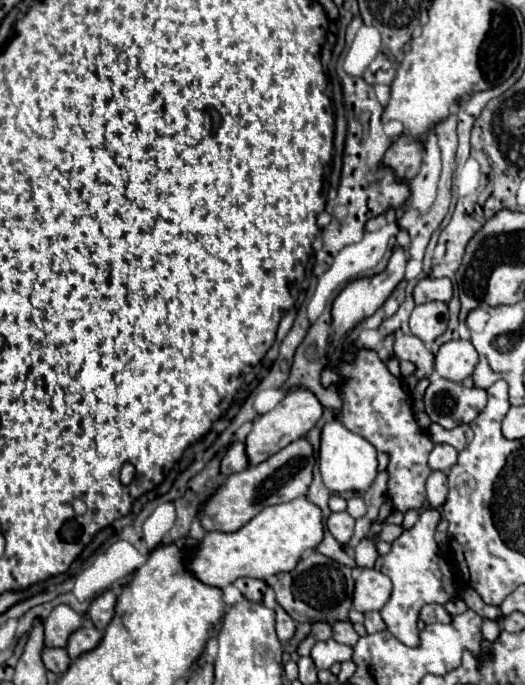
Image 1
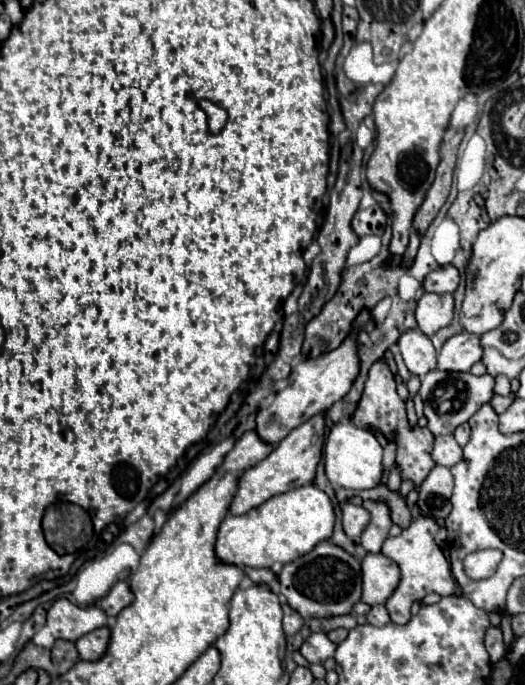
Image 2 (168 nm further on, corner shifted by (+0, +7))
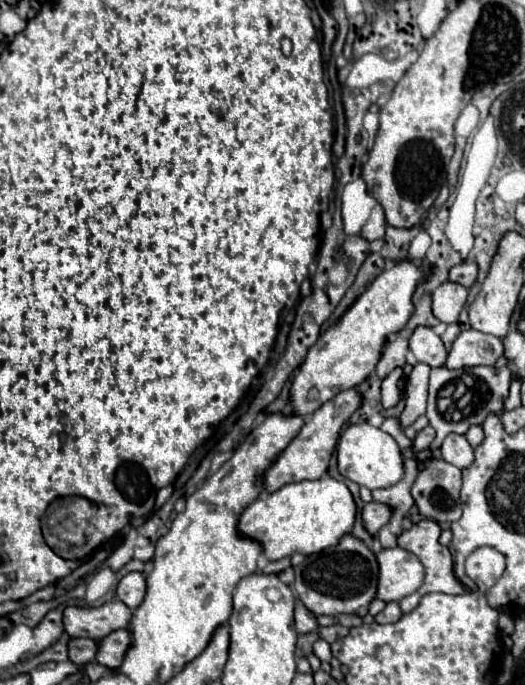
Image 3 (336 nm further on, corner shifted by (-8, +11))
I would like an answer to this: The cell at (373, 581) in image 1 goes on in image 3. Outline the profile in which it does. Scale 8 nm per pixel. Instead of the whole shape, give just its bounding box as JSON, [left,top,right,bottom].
[378,547,424,601]

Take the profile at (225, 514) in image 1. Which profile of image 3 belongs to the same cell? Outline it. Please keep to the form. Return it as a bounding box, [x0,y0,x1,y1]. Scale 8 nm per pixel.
[266,387,362,493]

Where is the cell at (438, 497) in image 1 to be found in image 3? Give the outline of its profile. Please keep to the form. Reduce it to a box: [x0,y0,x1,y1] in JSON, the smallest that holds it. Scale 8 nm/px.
[410,459,462,525]

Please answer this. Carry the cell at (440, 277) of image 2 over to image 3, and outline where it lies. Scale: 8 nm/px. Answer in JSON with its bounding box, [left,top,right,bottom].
[450,259,478,289]

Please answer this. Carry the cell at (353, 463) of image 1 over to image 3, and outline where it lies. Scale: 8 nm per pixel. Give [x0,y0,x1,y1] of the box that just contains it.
[338,423,404,491]

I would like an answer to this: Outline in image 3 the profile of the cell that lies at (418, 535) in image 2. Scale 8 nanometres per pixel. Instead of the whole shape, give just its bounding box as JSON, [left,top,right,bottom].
[398,519,464,613]

